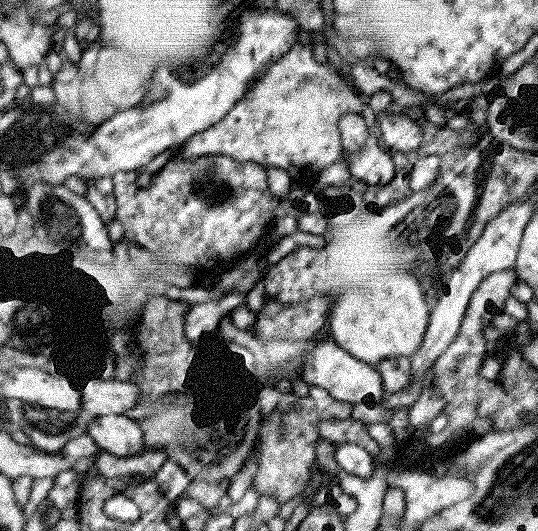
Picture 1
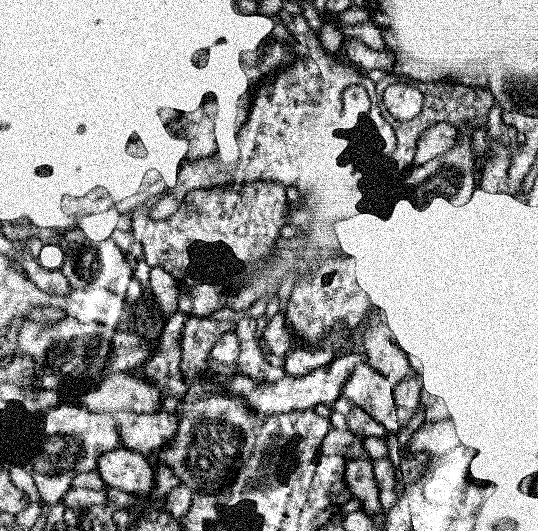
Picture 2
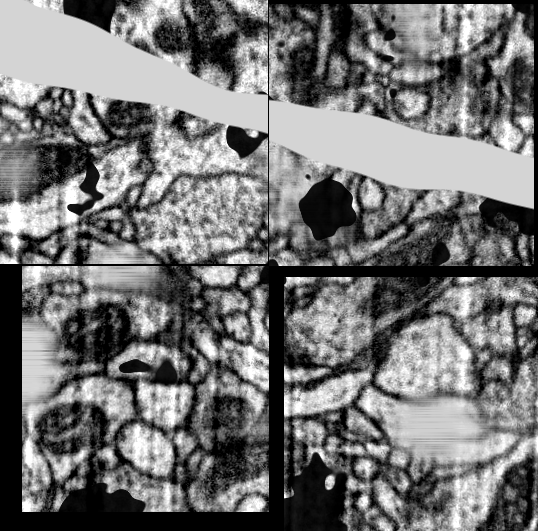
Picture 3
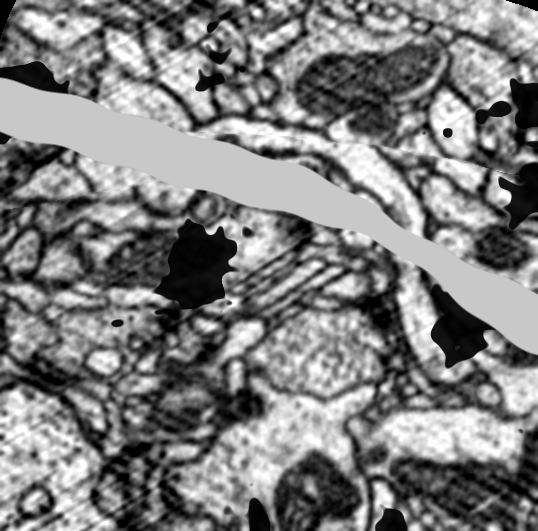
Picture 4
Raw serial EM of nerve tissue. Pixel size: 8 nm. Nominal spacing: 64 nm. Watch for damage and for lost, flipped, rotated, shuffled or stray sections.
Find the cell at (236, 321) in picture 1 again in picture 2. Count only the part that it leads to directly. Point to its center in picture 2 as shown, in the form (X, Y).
(278, 336)

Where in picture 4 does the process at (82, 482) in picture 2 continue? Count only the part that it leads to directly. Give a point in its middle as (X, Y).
(488, 139)

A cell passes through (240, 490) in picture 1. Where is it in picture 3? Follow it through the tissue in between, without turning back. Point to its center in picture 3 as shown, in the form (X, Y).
(253, 507)

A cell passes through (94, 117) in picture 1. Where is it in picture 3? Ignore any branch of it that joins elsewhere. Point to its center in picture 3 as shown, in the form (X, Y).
(89, 130)

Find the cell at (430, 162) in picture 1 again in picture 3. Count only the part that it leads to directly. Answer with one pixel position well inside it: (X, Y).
(438, 201)

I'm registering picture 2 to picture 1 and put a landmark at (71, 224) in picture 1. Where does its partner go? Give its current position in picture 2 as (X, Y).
(92, 256)

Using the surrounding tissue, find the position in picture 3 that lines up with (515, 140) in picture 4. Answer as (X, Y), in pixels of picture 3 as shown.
(87, 471)

